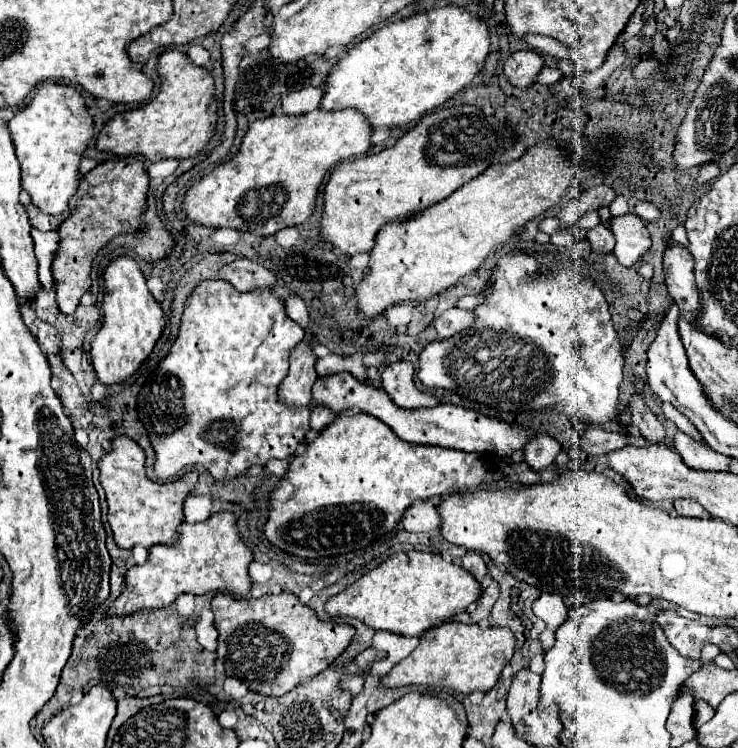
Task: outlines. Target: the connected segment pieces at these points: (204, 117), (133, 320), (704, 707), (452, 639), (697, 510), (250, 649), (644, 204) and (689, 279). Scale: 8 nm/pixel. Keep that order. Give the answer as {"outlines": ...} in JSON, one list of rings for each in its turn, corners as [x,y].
{"outlines":[[[[178,49],[164,51],[158,57],[156,69],[162,81],[158,93],[138,109],[116,113],[98,135],[98,151],[120,157],[144,157],[146,161],[156,163],[162,159],[194,157],[210,141],[216,127],[216,109],[212,107],[212,111],[208,111],[214,97],[212,75],[206,69],[192,65],[186,59],[186,53]]],[[[116,257],[104,269],[104,301],[102,301],[102,327],[90,343],[90,357],[98,381],[114,385],[130,379],[140,363],[150,355],[154,343],[160,339],[166,325],[160,303],[146,287],[146,279],[132,257]]],[[[696,701],[696,727],[704,725],[710,715],[714,715],[714,709],[706,701]]],[[[446,621],[420,635],[418,647],[402,661],[398,661],[388,675],[382,677],[384,687],[404,685],[440,685],[456,693],[472,693],[474,689],[488,691],[498,681],[502,667],[512,659],[516,639],[512,631],[498,627],[478,627],[468,623]]],[[[676,499],[674,509],[678,511],[680,517],[702,517],[702,513],[704,513],[702,505],[692,499]]],[[[218,593],[212,599],[212,613],[214,613],[214,627],[218,629],[216,655],[224,663],[226,675],[244,681],[250,691],[274,697],[284,695],[302,681],[322,673],[350,645],[354,635],[354,627],[346,623],[320,621],[316,613],[308,605],[300,603],[298,597],[292,593],[264,595],[260,599],[234,599],[226,593]]],[[[638,201],[636,207],[634,207],[634,213],[642,219],[642,221],[654,221],[658,217],[658,209],[656,205],[652,205],[650,201]]],[[[672,237],[668,239],[668,247],[664,251],[664,273],[670,297],[678,303],[680,311],[694,313],[698,303],[698,287],[694,281],[694,261],[692,253],[676,243]]]]}

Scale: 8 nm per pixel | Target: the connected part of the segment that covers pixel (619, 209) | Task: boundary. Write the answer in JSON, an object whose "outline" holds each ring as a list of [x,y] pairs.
{"outline":[[[622,195],[616,196],[615,200],[610,205],[609,209],[612,217],[614,215],[615,217],[618,217],[620,215],[625,215],[626,213],[629,213],[629,206],[627,200]]]}

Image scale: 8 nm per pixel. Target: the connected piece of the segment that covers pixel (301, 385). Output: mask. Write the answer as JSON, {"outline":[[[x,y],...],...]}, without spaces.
{"outline":[[[306,333],[306,339],[292,349],[288,377],[278,387],[278,401],[282,405],[298,407],[298,405],[308,405],[312,399],[310,389],[318,379],[318,375],[314,371],[316,357],[308,347],[308,337],[310,333]]]}

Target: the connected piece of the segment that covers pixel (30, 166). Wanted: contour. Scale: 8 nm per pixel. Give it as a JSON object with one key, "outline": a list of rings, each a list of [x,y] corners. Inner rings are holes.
{"outline":[[[42,83],[36,95],[32,97],[32,101],[8,121],[8,129],[10,129],[16,157],[22,169],[22,189],[28,191],[28,195],[32,197],[32,203],[42,213],[46,215],[64,213],[68,209],[68,199],[78,189],[78,163],[82,159],[82,151],[86,149],[94,133],[94,123],[86,111],[84,97],[74,87],[58,85],[58,83]]]}

